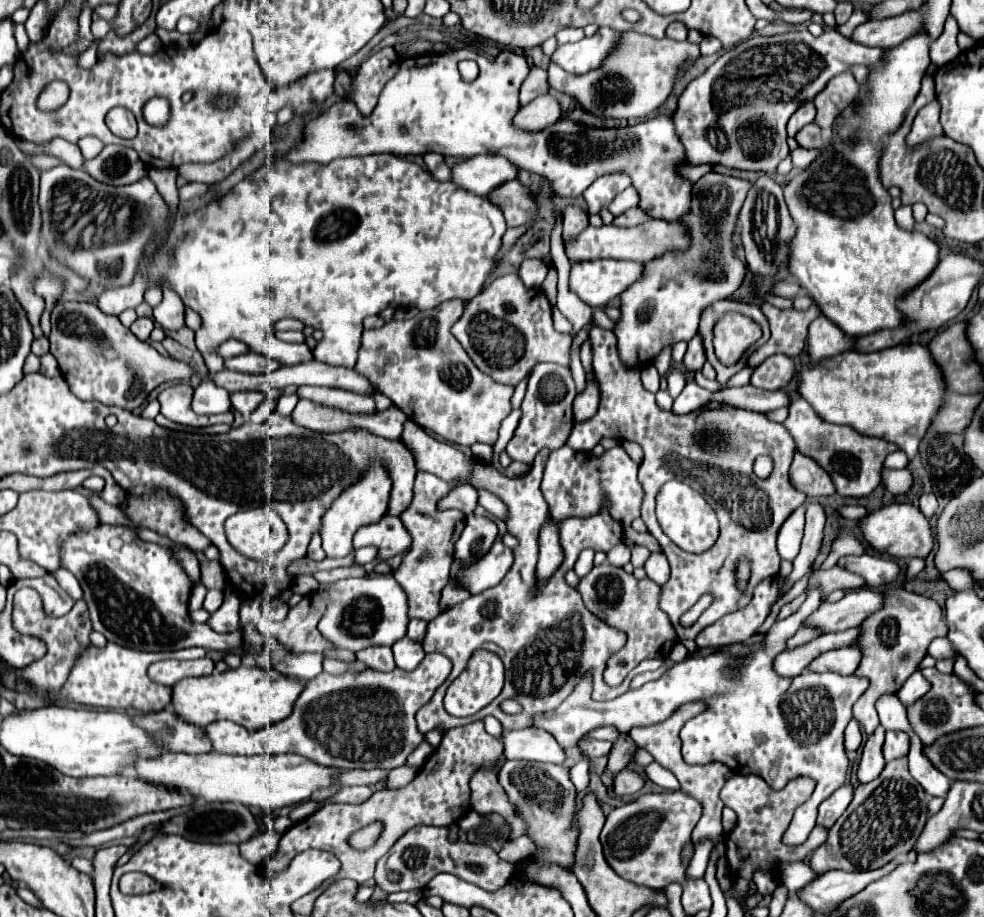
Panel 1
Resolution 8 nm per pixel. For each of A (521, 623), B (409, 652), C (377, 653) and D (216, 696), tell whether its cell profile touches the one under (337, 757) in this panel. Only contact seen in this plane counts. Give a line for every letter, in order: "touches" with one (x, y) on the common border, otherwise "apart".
A: touches (435, 690)
B: touches (413, 668)
C: touches (381, 670)
D: touches (263, 726)

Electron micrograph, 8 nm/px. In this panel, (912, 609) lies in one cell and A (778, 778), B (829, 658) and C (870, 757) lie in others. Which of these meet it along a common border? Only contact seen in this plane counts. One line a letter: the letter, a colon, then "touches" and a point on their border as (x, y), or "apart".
A: touches (861, 694)
B: touches (860, 657)
C: touches (873, 730)

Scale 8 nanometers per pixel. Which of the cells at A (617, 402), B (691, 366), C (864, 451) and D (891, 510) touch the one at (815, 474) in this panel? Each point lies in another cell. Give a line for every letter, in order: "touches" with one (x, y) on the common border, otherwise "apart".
A: touches (791, 482)
B: apart
C: touches (820, 466)
D: apart

